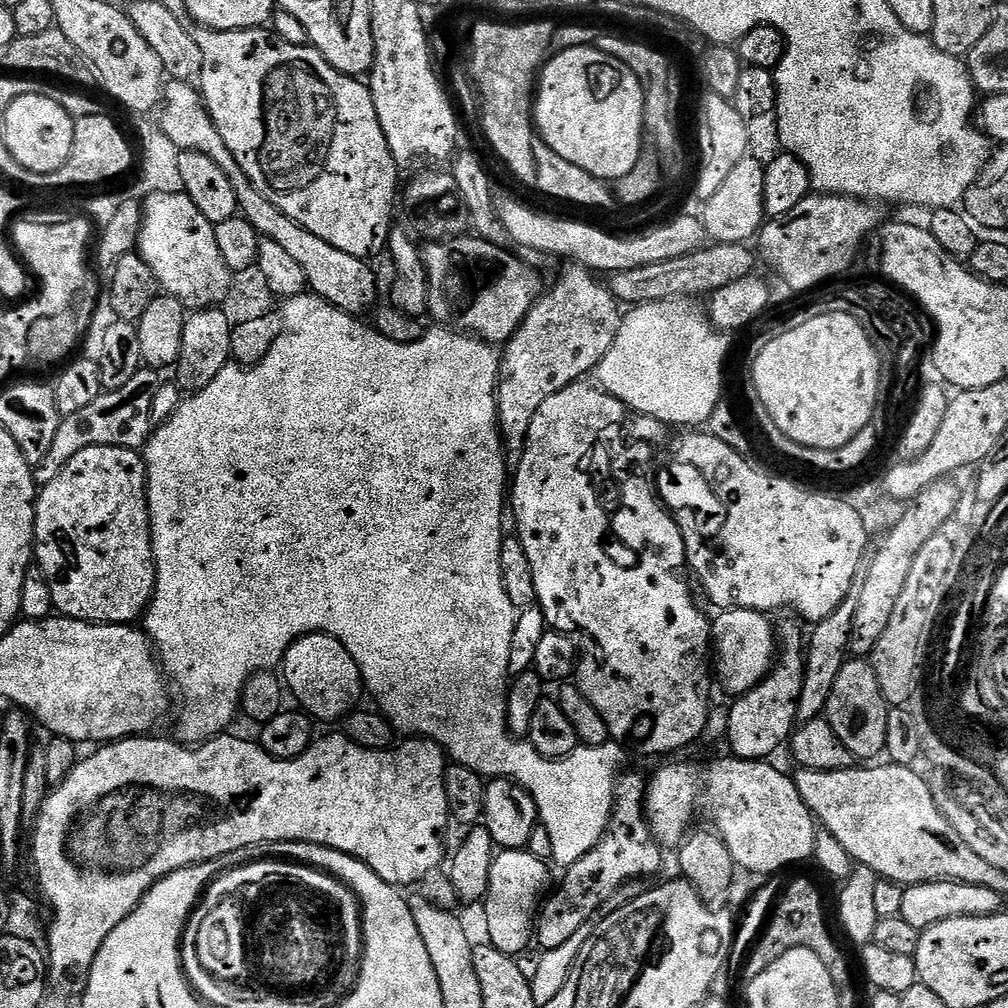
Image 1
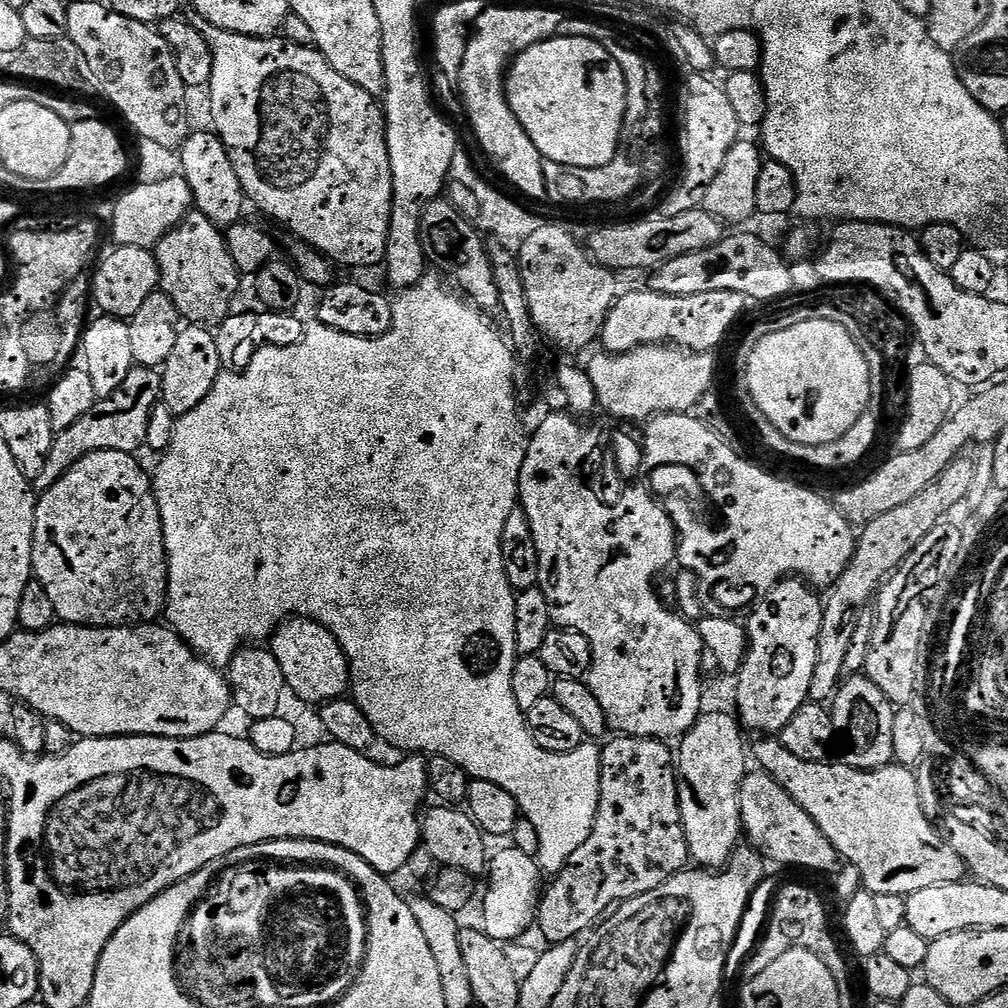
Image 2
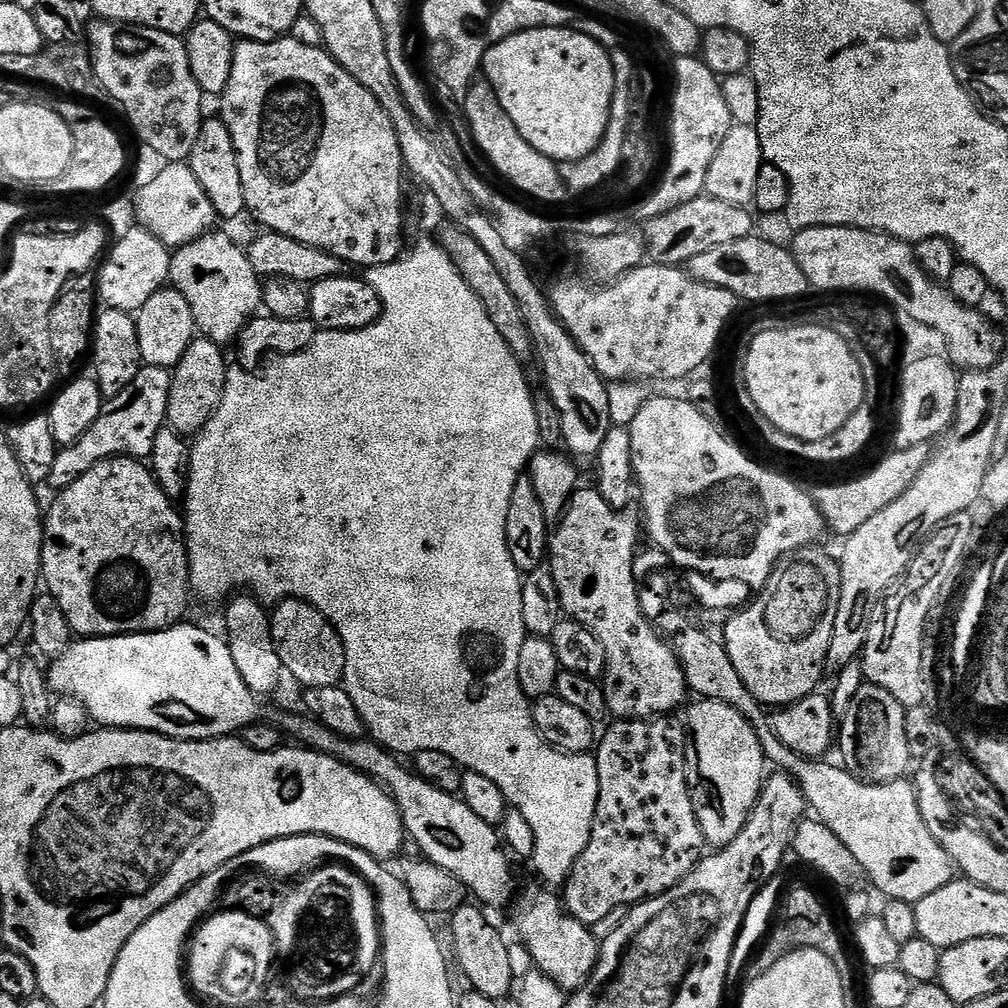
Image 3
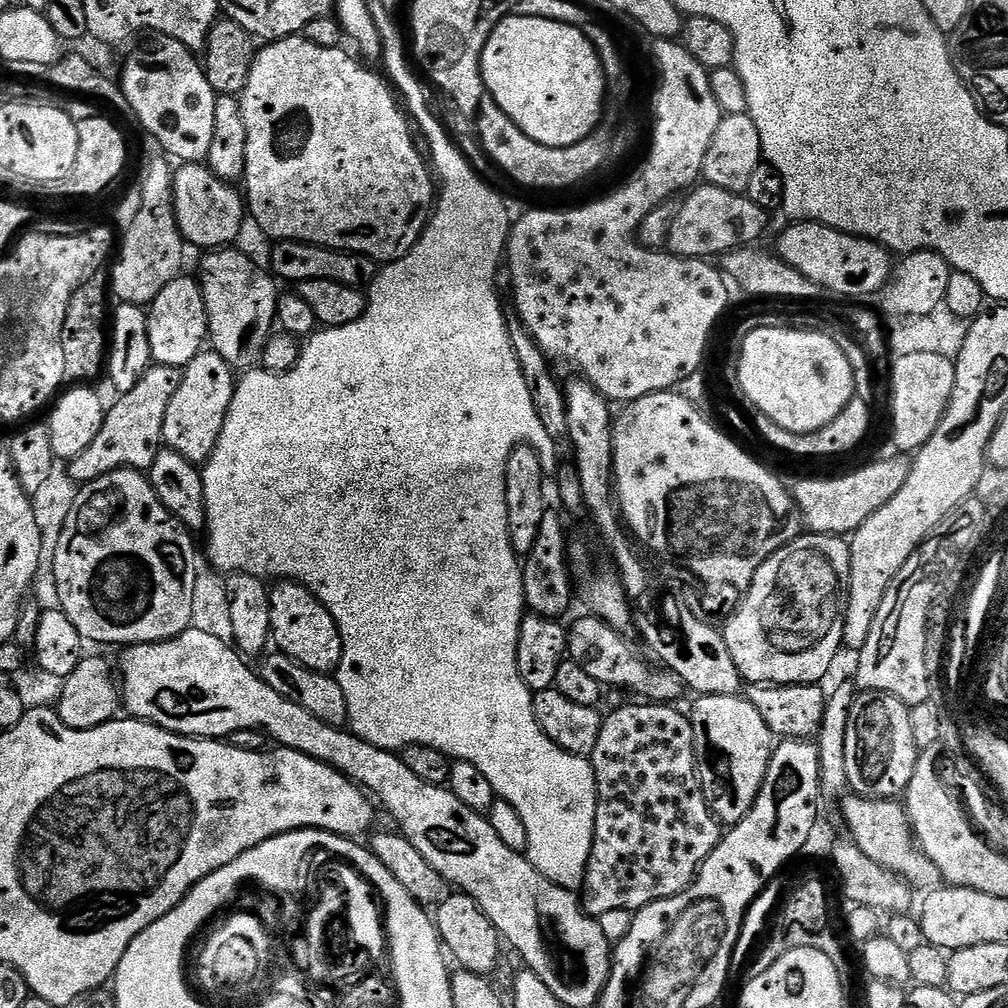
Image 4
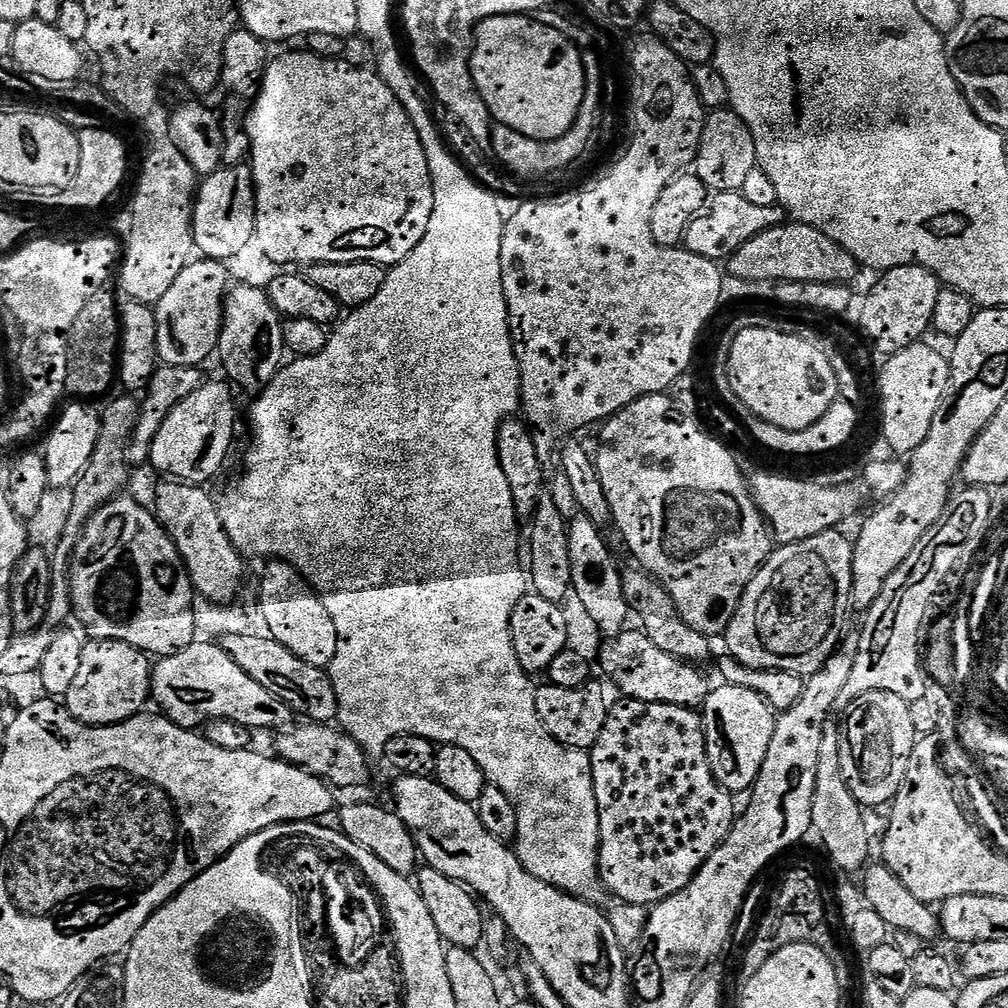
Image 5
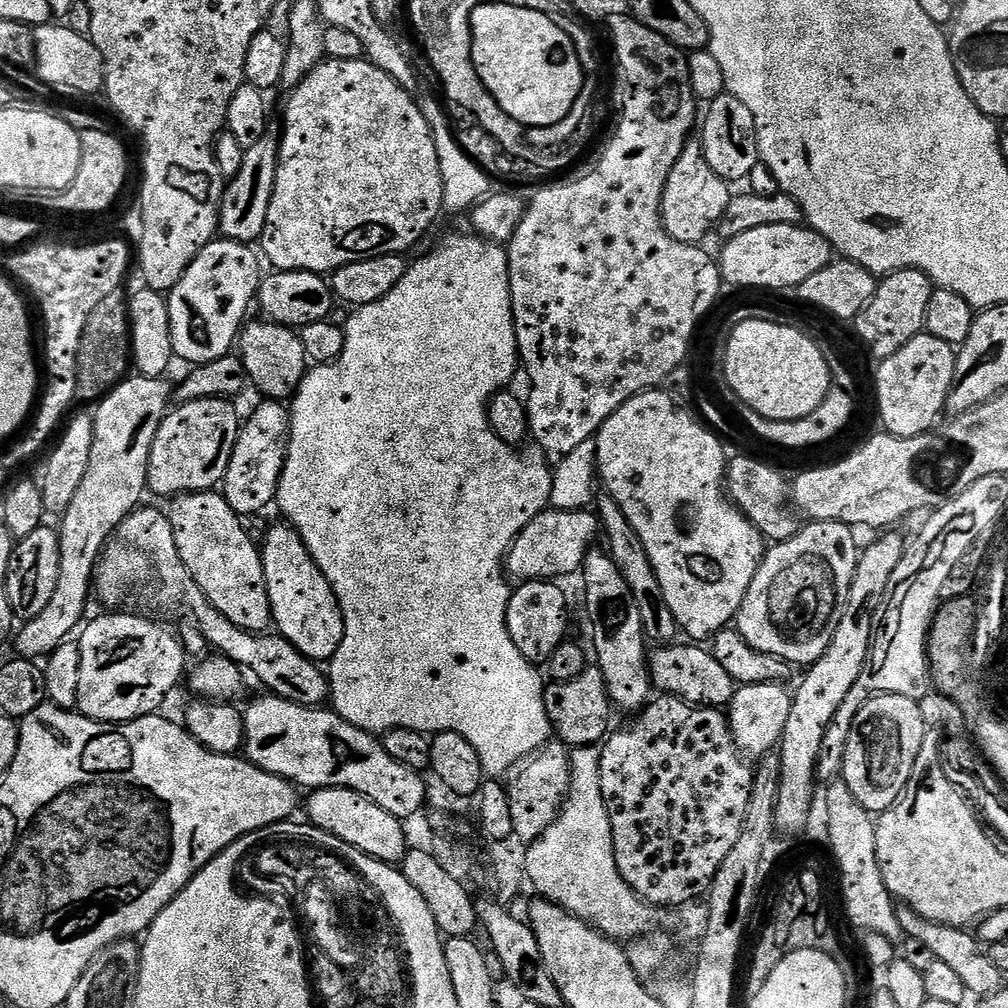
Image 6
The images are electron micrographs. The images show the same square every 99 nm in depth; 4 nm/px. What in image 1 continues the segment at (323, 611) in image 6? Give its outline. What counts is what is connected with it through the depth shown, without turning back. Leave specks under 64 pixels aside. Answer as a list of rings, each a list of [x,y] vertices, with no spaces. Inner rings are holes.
[[[321,632],[299,636],[286,649],[282,680],[286,688],[292,692],[295,703],[317,721],[343,721],[344,717],[359,705],[356,703],[359,702],[360,695],[363,697],[366,692],[358,666],[354,658],[350,658],[350,650],[346,650],[346,646],[338,642],[338,638]]]

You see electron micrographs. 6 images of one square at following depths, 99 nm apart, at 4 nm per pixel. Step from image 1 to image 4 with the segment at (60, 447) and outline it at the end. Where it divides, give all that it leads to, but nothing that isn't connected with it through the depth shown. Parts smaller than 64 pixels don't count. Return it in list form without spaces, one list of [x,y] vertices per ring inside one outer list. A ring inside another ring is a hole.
[[[153,363],[134,390],[117,395],[116,405],[113,408],[111,405],[104,413],[98,438],[94,438],[94,442],[90,442],[90,446],[86,446],[78,458],[67,461],[66,473],[69,479],[77,486],[83,486],[119,468],[151,470],[154,458],[158,458],[162,447],[166,410],[170,407],[170,398],[178,394],[181,375],[181,369]]]

